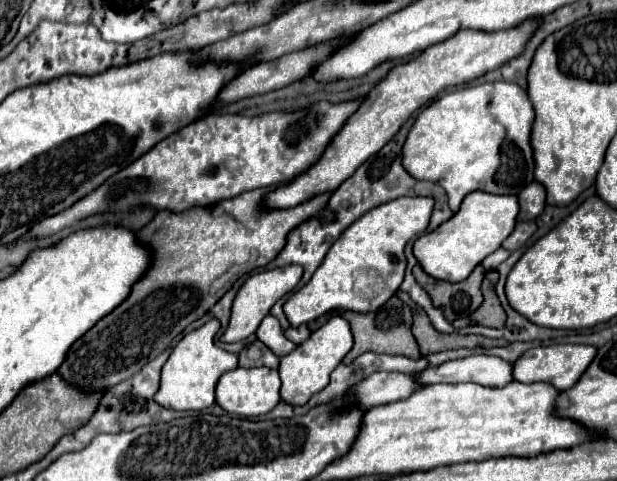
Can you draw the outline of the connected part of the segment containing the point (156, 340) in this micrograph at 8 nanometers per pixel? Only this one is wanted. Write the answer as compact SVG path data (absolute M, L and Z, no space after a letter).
M271 185L265 189L245 191L233 199L223 199L209 207L189 207L189 211L185 209L181 213L167 211L167 209L159 211L151 219L151 223L147 223L137 233L137 237L153 249L151 269L141 281L135 283L125 303L121 303L115 311L111 311L105 319L101 319L93 329L89 329L77 343L73 343L73 347L69 349L69 355L65 357L65 363L59 367L59 373L63 375L63 379L67 379L67 383L73 383L85 391L93 391L93 389L107 391L109 387L133 377L137 371L141 371L143 365L147 365L157 355L161 355L169 347L169 343L183 333L183 329L189 323L201 319L233 287L233 283L239 277L271 263L281 253L281 249L287 243L287 235L295 227L299 227L301 223L313 217L319 219L321 223L331 223L335 219L335 213L329 209L331 193L315 195L291 209L269 211L265 207L265 197L275 189L277 187Z

